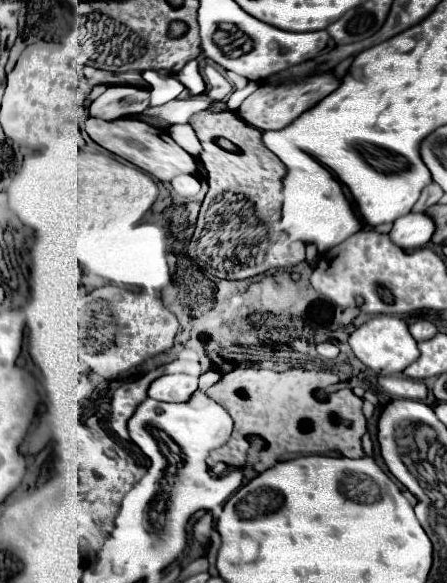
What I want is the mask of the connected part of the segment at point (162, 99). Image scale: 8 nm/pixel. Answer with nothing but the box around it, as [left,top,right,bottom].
[143,71,183,105]

